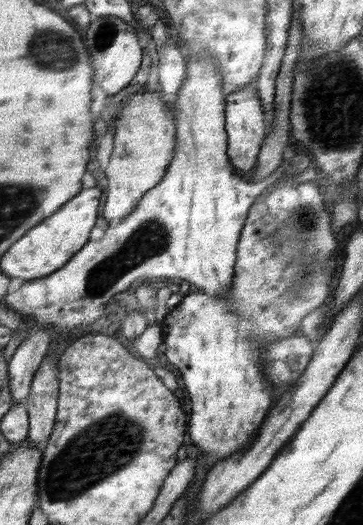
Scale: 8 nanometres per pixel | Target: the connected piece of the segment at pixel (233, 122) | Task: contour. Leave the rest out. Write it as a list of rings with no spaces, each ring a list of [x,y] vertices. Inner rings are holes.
[[[256,81],[250,82],[238,92],[227,95],[227,134],[229,135],[230,162],[240,172],[247,172],[255,166],[257,154],[260,154],[261,142],[266,133],[265,108],[261,108],[261,96],[258,94]]]

